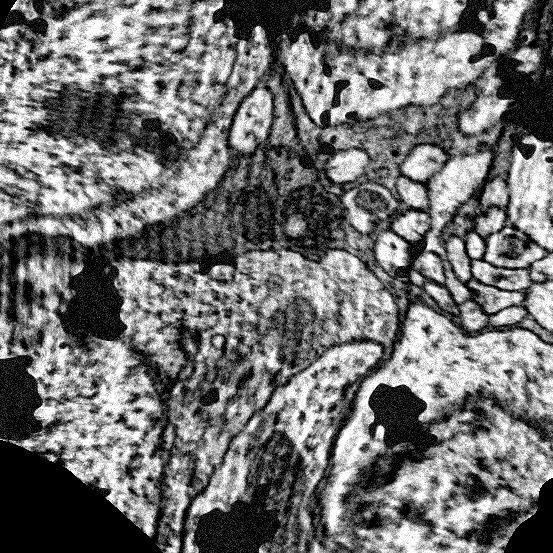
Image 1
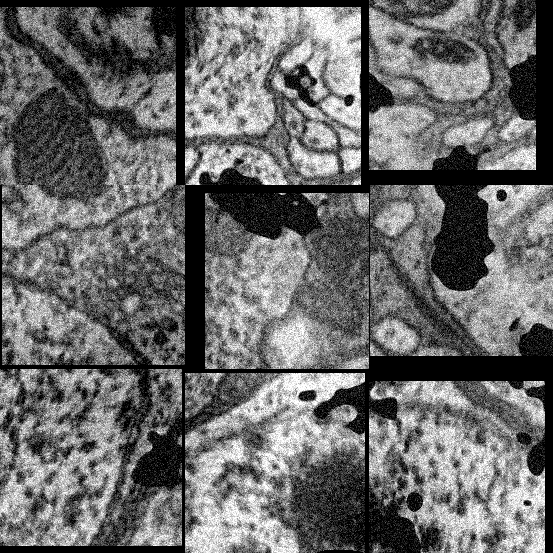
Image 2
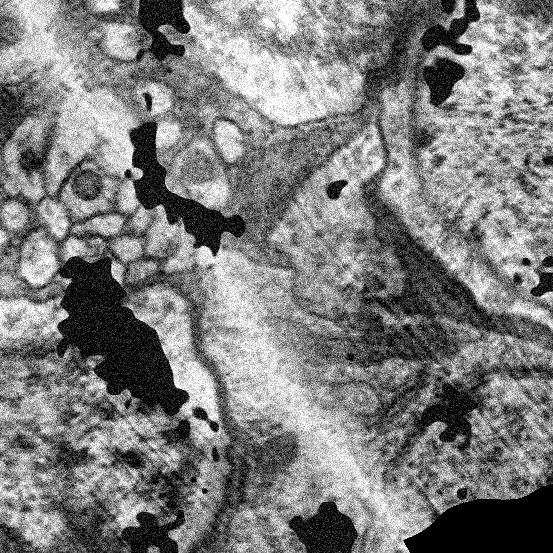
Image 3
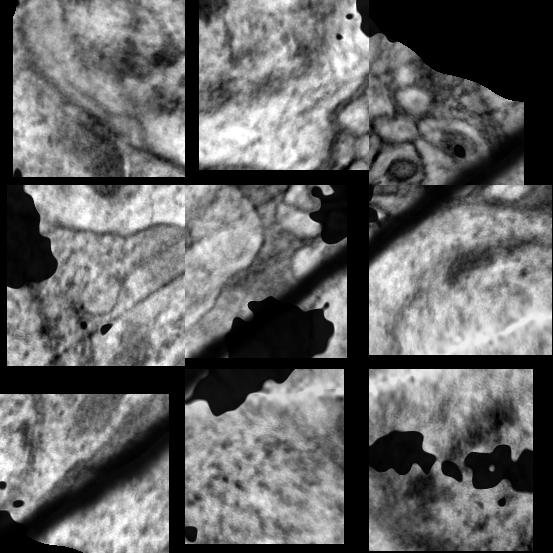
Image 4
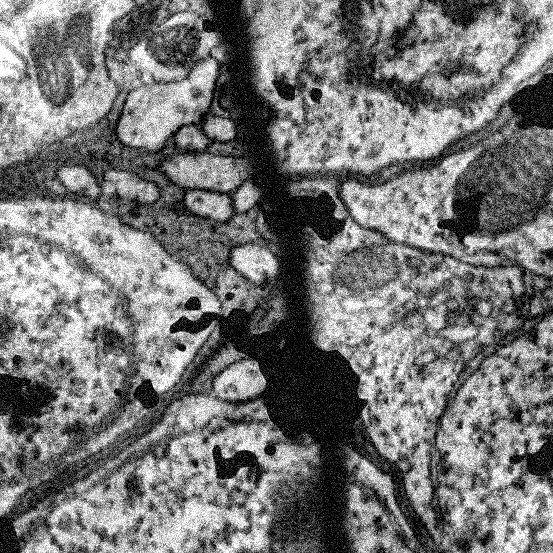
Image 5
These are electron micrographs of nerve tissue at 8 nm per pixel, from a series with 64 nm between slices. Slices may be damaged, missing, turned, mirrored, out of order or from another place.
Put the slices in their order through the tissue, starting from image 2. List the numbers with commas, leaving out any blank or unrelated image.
2, 5, 1, 4, 3

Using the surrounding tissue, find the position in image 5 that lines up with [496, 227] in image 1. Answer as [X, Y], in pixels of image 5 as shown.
[218, 116]

